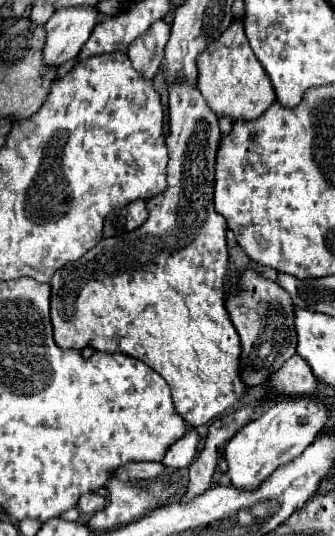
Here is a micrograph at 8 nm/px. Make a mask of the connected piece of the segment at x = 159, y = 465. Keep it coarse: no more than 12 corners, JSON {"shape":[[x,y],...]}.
{"shape":[[163,461],[127,463],[117,479],[155,479],[165,471]]}

